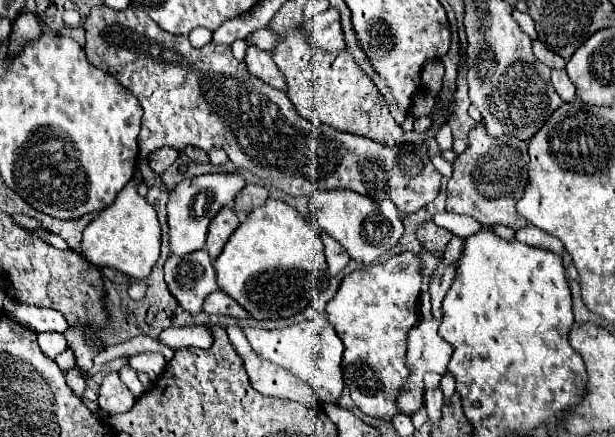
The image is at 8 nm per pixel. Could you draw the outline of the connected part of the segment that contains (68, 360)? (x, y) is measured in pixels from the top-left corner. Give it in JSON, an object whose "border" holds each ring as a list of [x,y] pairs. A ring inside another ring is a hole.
{"border":[[[64,349],[64,351],[62,351],[54,361],[58,363],[58,367],[60,367],[62,371],[66,371],[66,369],[70,369],[70,367],[74,367],[74,365],[76,365],[76,359],[74,359],[72,349]]]}

